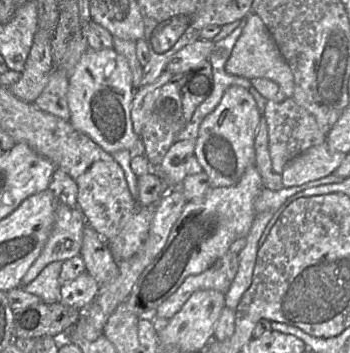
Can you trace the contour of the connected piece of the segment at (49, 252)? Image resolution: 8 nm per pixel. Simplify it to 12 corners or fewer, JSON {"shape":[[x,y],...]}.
{"shape":[[56,199],[52,231],[21,279],[78,256],[85,226],[77,207]]}

